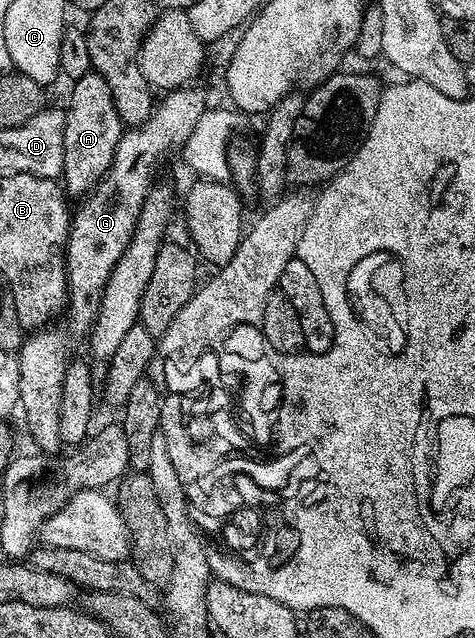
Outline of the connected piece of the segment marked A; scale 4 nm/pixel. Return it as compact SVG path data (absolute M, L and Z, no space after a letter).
M97 73L74 79L71 99L65 105L67 123L63 129L65 164L61 175L62 185L72 199L79 200L94 190L96 184L109 172L117 144L124 132L123 121L117 112L109 84Z

